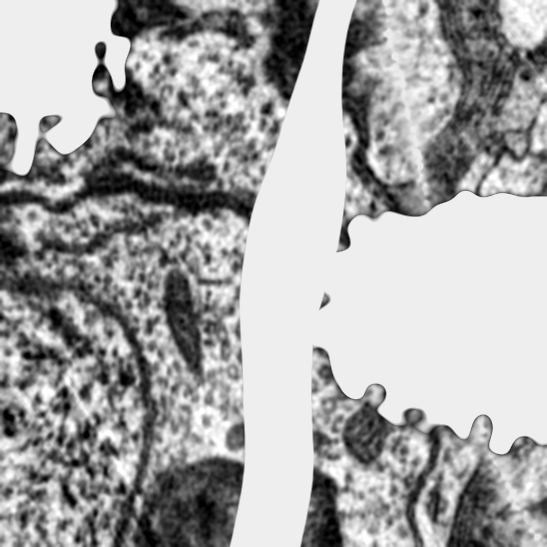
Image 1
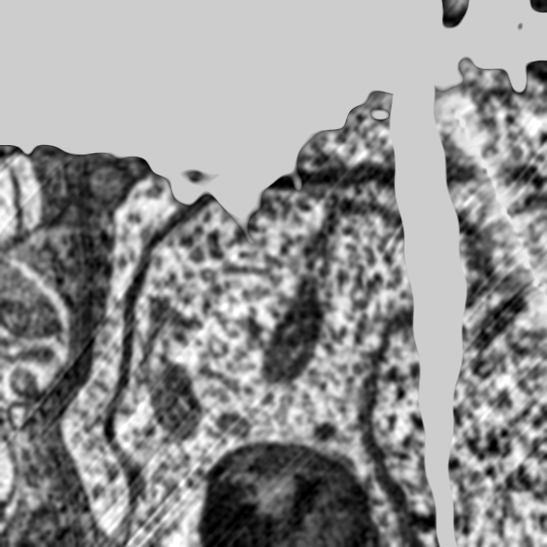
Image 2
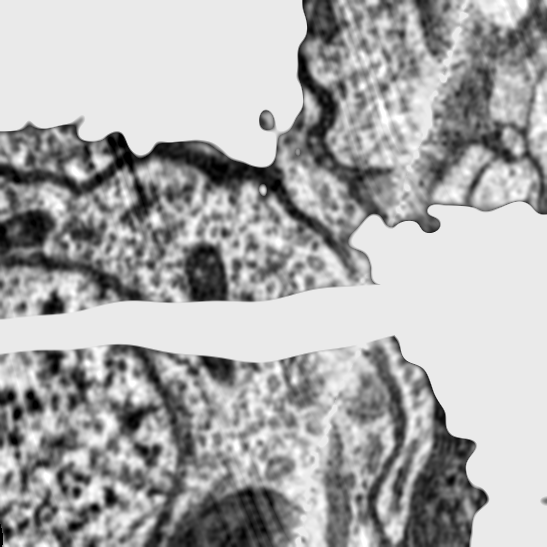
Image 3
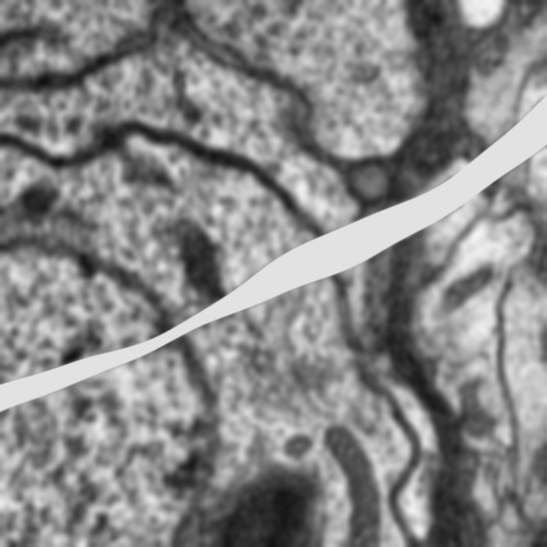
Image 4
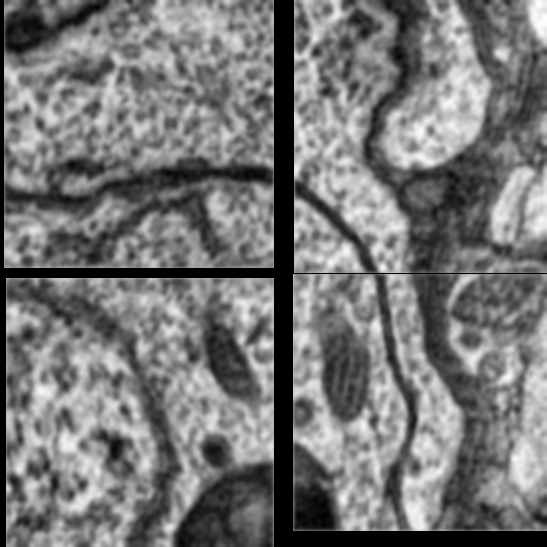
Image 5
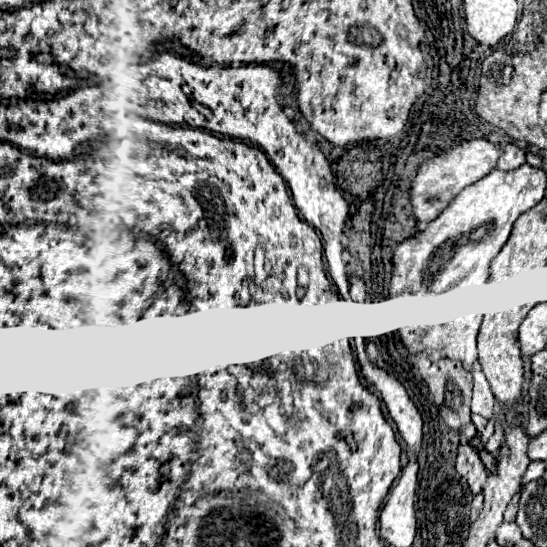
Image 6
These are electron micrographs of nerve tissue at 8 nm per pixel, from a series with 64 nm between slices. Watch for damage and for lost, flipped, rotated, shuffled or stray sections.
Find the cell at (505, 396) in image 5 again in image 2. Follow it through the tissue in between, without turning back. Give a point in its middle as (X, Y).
(17, 413)

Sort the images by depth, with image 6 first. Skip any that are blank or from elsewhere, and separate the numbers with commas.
6, 4, 3, 1, 2, 5

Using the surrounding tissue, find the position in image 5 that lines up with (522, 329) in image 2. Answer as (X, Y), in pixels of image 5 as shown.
(29, 329)

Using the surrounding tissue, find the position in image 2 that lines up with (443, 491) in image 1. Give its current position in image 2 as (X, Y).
(99, 463)

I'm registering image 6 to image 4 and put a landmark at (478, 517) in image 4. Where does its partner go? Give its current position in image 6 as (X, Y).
(466, 488)

